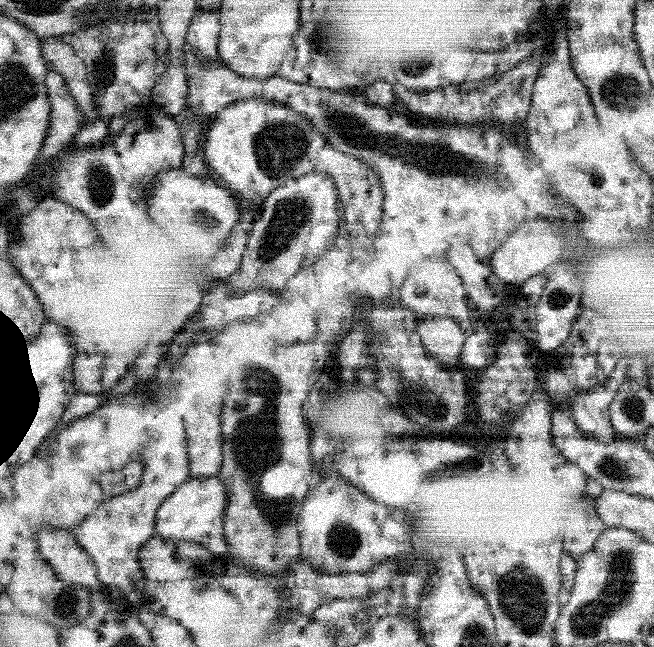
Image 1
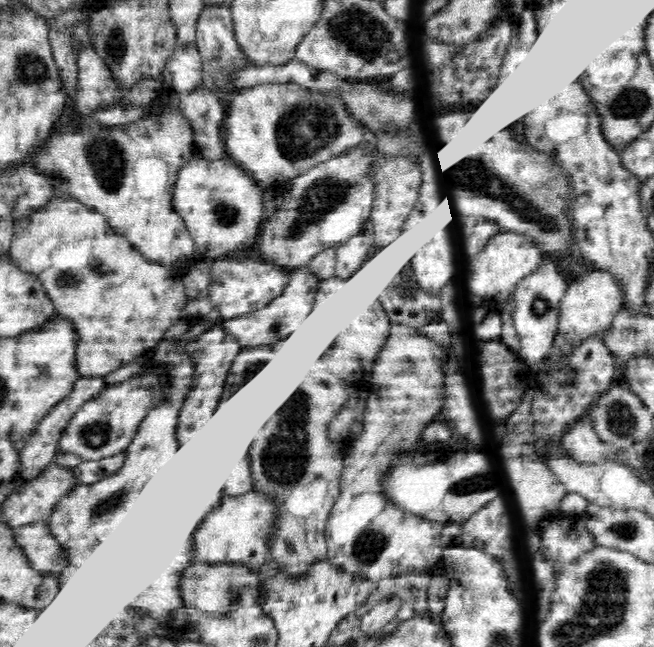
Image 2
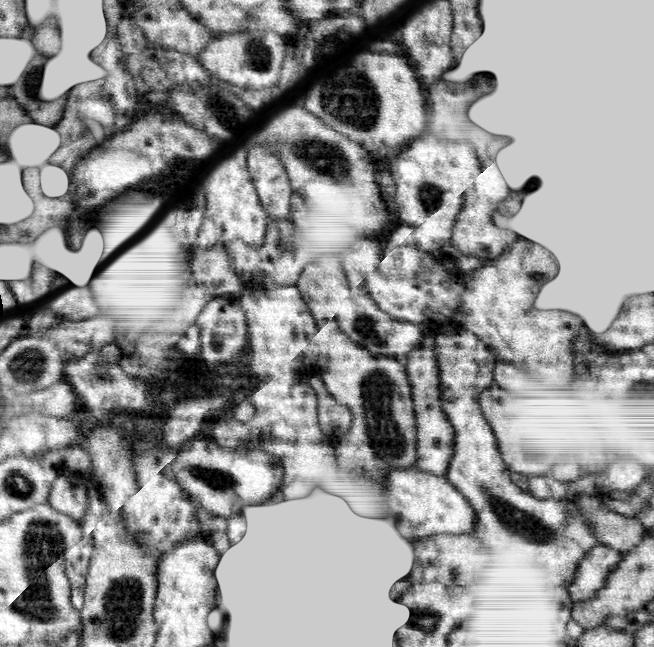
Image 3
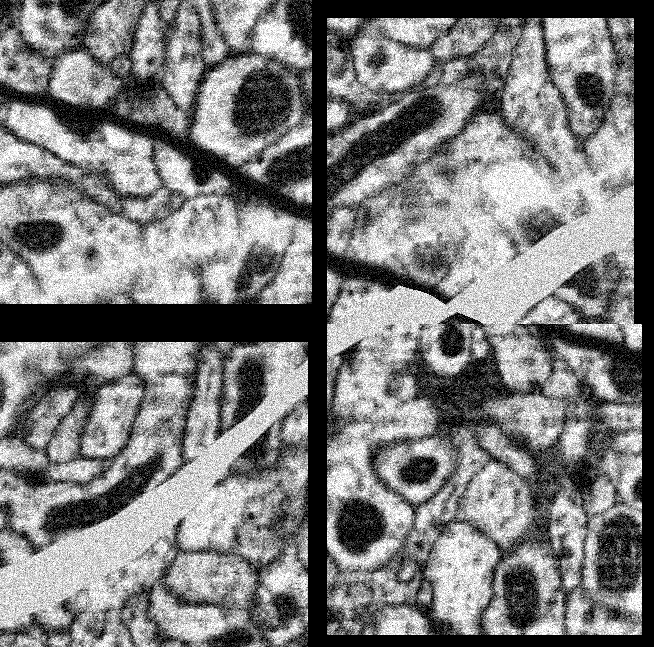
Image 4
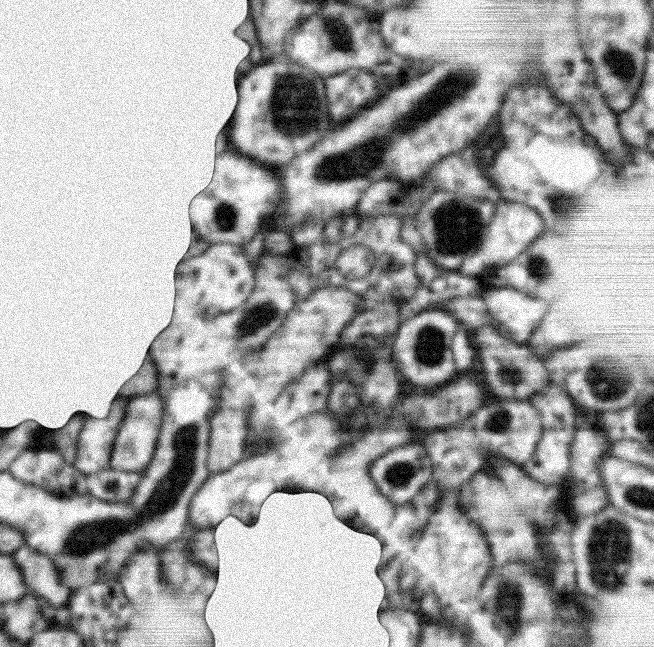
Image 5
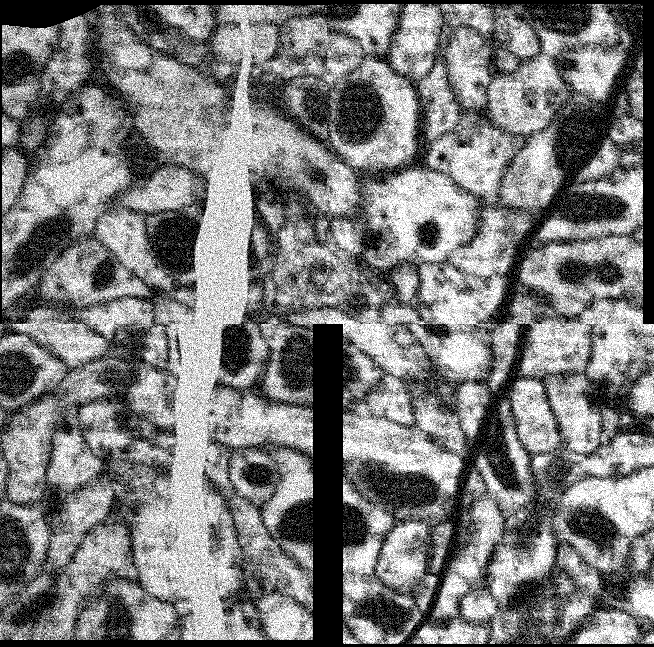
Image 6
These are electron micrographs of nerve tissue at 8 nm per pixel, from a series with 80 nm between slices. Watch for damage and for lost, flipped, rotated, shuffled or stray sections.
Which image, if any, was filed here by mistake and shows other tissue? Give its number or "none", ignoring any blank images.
none

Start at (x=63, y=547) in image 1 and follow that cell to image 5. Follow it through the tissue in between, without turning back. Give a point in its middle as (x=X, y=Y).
(x=39, y=573)

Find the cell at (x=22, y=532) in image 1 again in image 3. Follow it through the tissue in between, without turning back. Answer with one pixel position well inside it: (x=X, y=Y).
(x=643, y=574)

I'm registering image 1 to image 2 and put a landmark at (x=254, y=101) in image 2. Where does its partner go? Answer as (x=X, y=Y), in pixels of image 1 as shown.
(x=240, y=113)

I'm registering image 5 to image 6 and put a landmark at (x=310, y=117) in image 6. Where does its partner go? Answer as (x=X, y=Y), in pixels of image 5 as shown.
(x=352, y=103)

